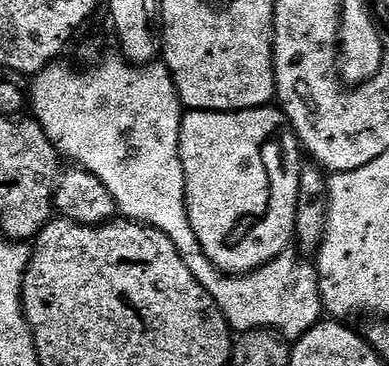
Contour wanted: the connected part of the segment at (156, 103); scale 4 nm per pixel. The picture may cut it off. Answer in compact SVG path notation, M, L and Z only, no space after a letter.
M119 56L101 60L95 67L88 67L85 73L75 73L72 69L67 69L61 63L53 63L46 66L42 72L35 74L31 78L32 93L30 89L30 109L33 109L34 120L40 124L42 131L50 139L50 143L55 147L56 152L61 158L70 160L79 168L90 171L94 175L98 175L98 179L102 179L102 183L106 183L106 188L110 190L110 195L114 195L116 200L116 208L129 221L139 221L141 225L149 225L158 231L162 231L174 243L174 247L178 247L178 255L182 255L182 263L186 263L186 267L190 267L190 275L194 275L194 279L198 279L198 283L202 283L202 287L206 287L206 291L214 299L214 303L218 303L218 307L222 311L222 315L228 320L229 326L237 334L245 333L251 329L275 329L280 336L285 339L298 339L302 335L306 335L315 325L319 325L322 320L322 306L320 303L320 274L316 272L315 264L308 265L295 252L285 251L277 255L270 263L266 263L261 269L256 269L252 273L242 273L239 275L225 275L214 262L212 262L202 251L202 247L198 243L198 235L194 235L194 227L190 227L190 219L188 218L188 204L184 201L184 168L182 167L182 159L180 158L180 122L182 120L182 106L180 96L176 90L174 79L170 75L167 65L163 63L153 63L151 65L134 65L130 61L125 61Z

